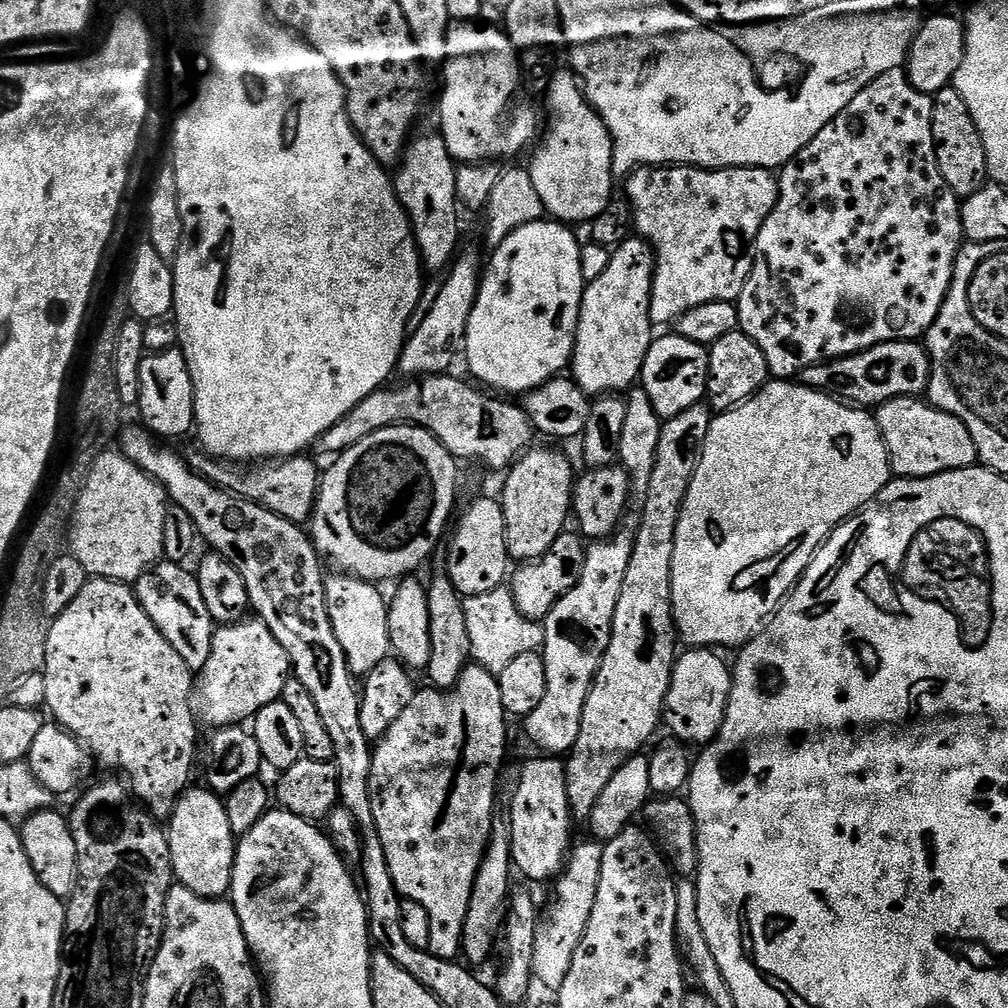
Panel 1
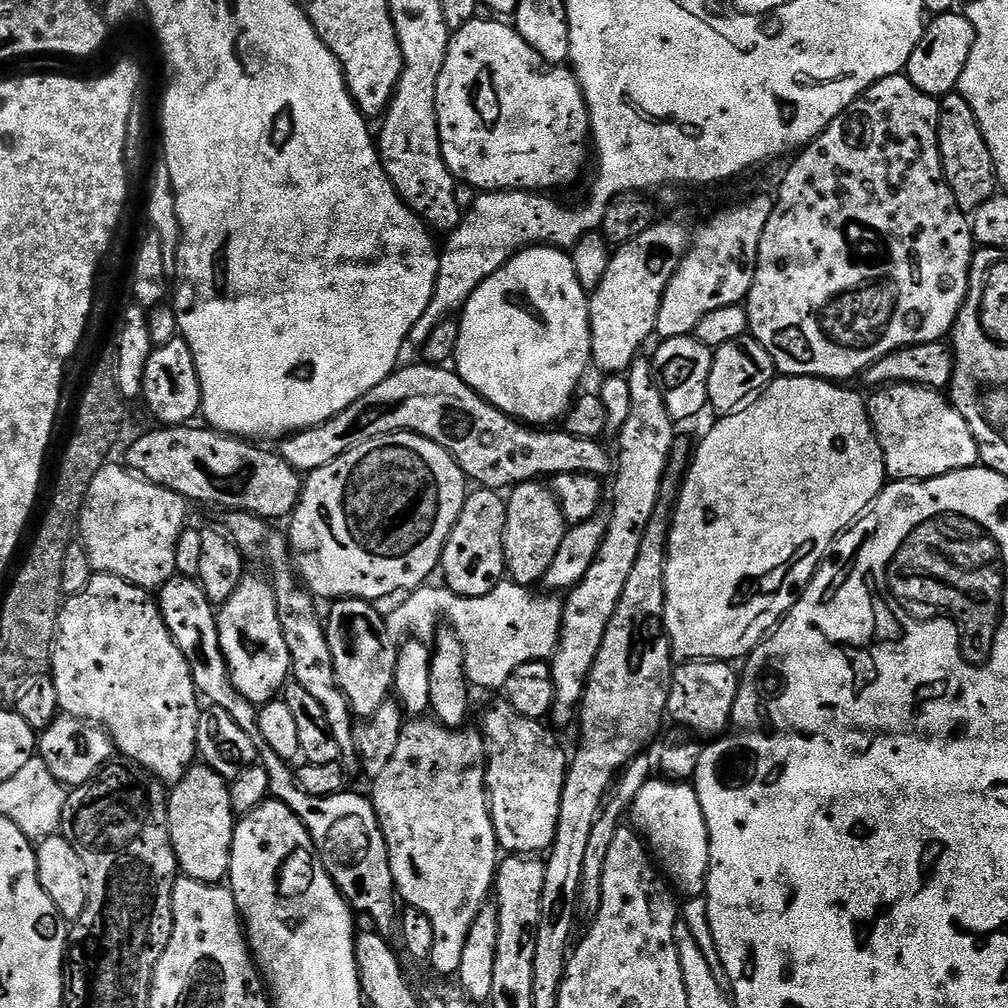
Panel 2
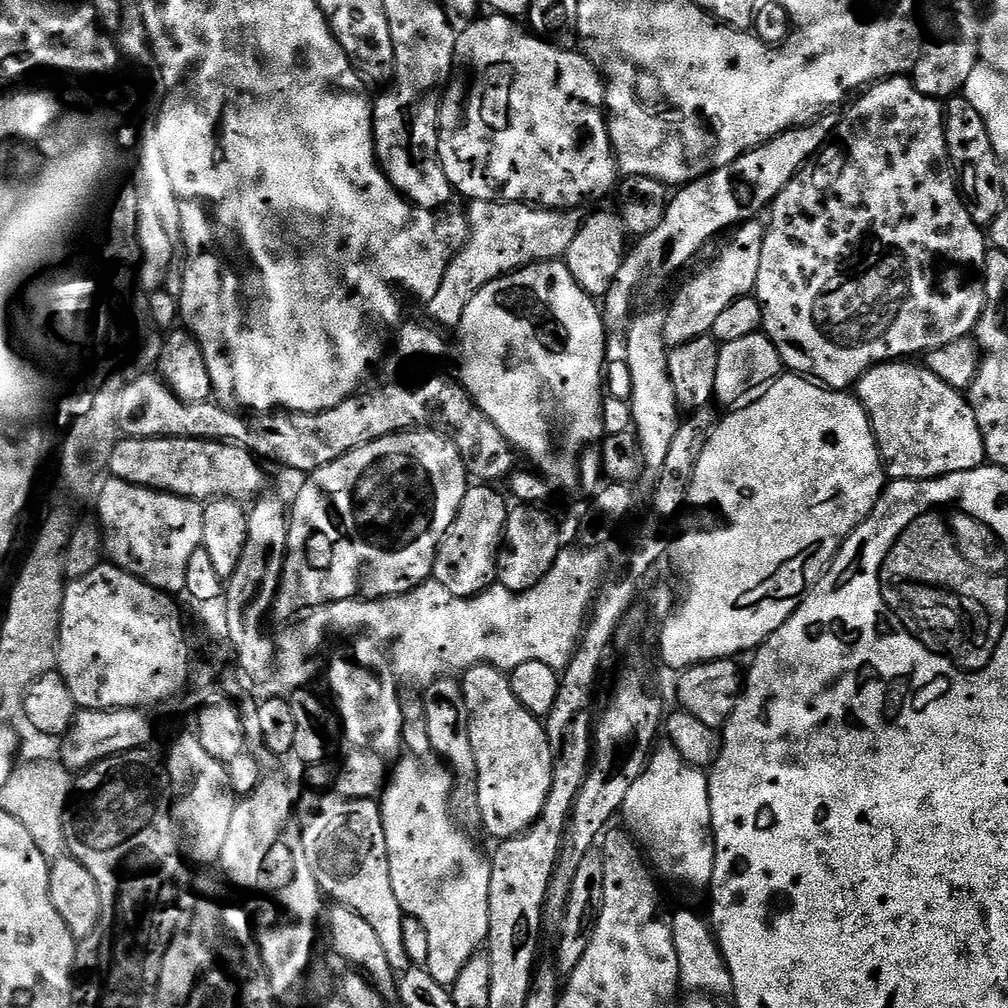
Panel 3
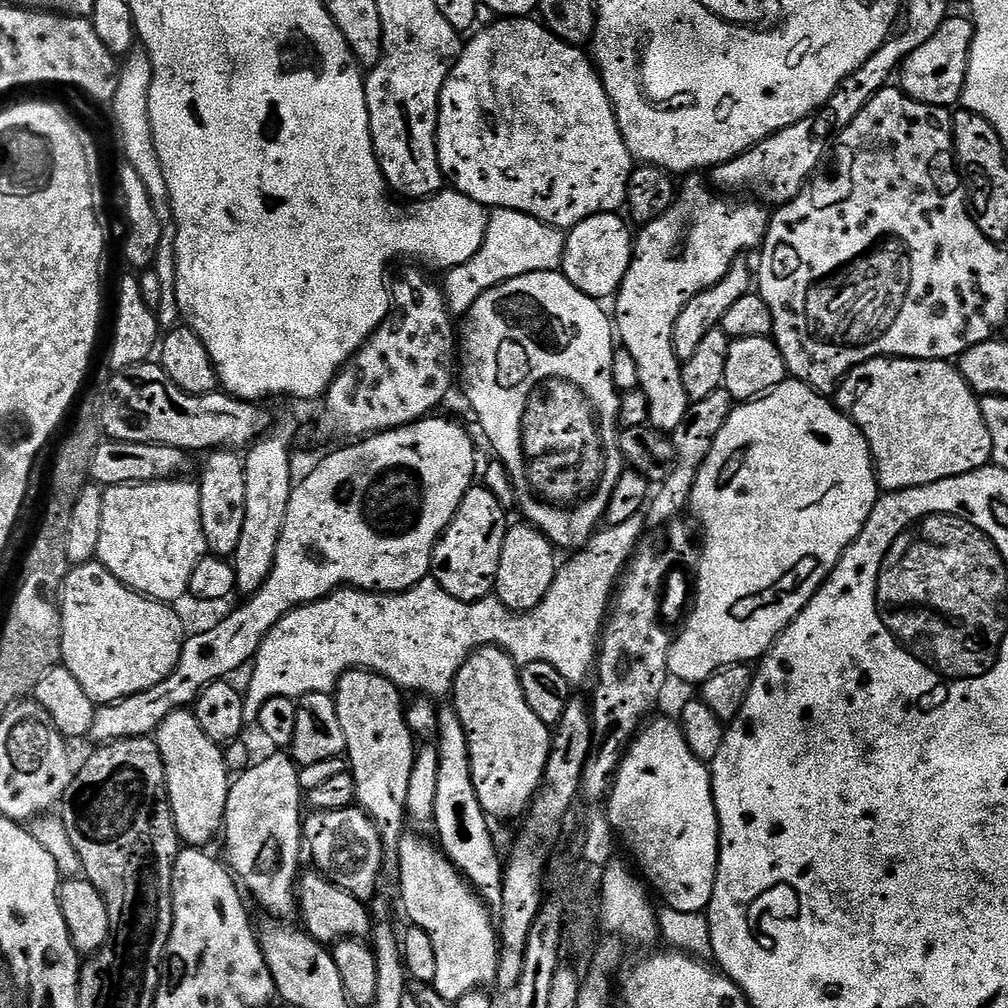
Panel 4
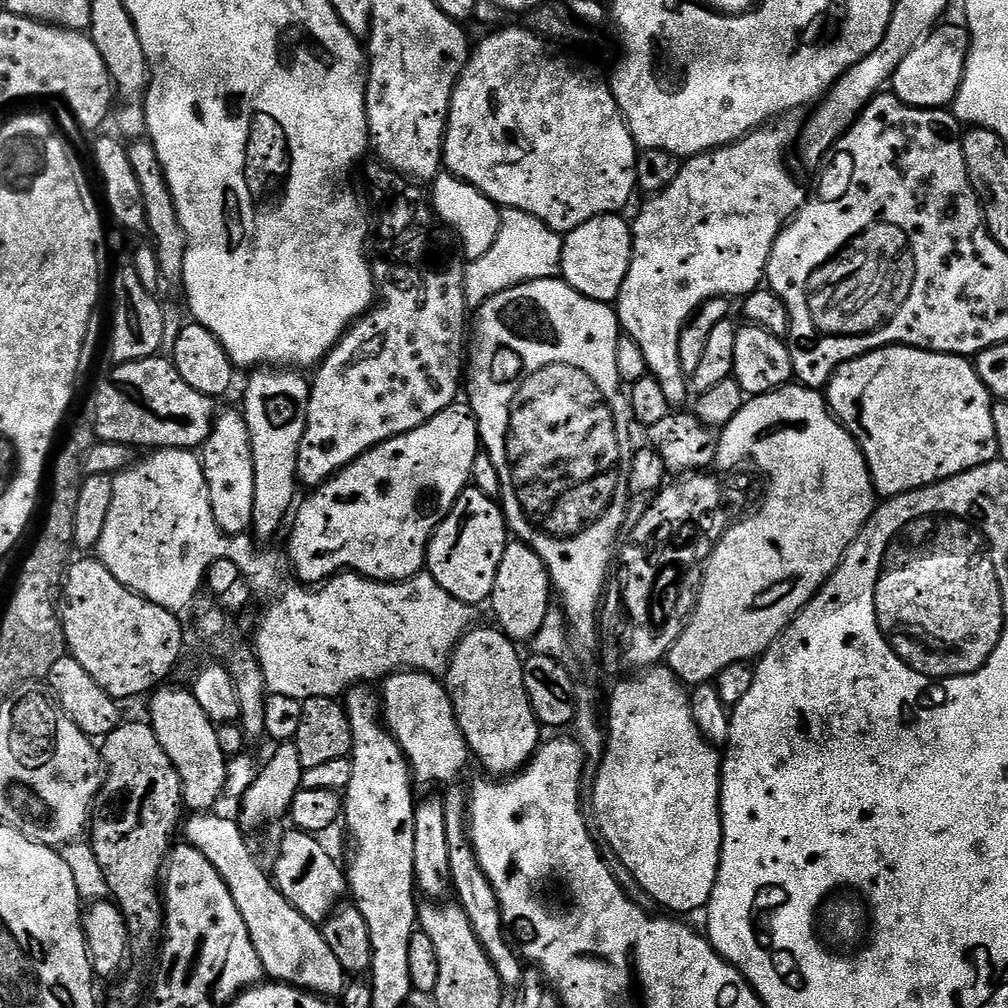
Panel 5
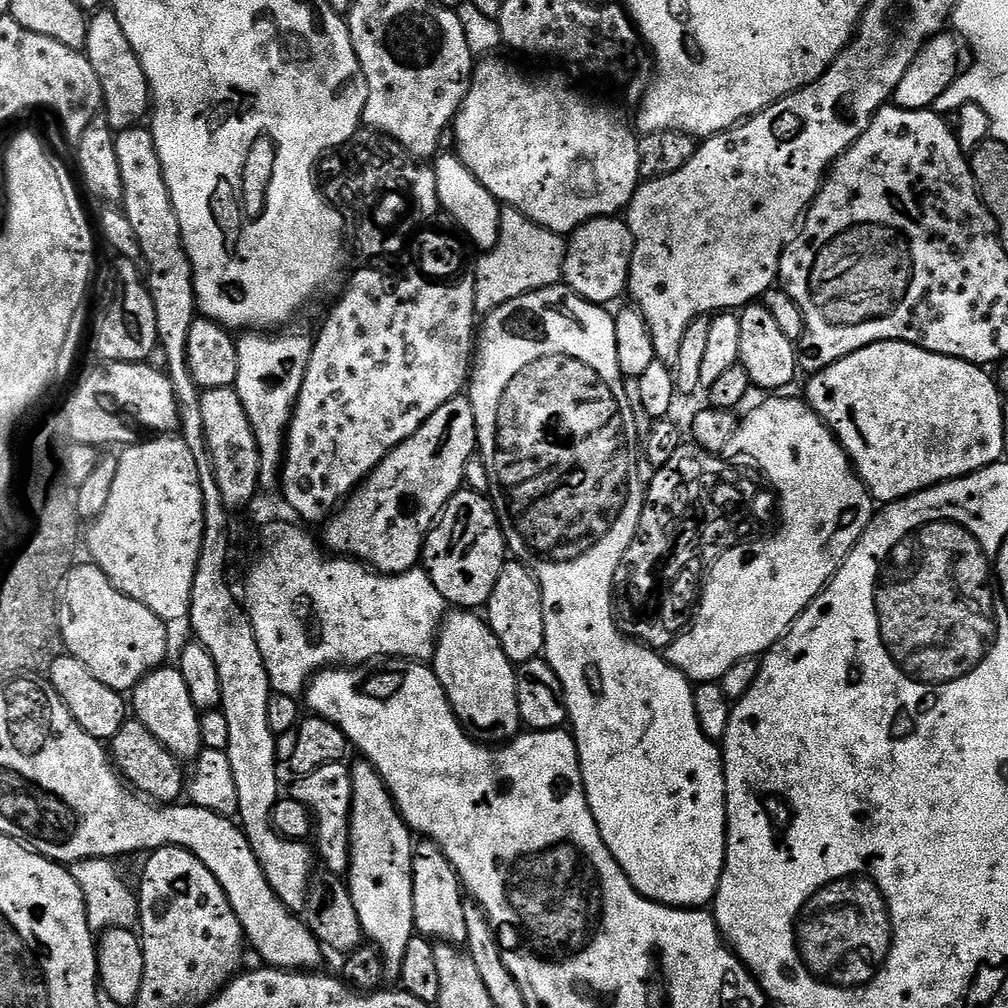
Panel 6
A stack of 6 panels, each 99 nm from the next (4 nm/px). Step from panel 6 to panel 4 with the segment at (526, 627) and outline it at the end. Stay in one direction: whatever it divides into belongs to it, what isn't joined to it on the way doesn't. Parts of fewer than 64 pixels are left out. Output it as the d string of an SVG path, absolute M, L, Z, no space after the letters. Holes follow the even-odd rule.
M527 522L513 523L502 542L502 558L498 562L496 575L495 599L501 600L512 612L529 612L546 598L550 586L556 577L558 567L557 549Z

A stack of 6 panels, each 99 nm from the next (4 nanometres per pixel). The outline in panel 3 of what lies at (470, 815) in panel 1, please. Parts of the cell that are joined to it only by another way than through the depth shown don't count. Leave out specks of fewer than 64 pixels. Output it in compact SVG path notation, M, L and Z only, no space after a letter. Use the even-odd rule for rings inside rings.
M411 754L405 755L400 762L391 771L378 800L388 842L394 894L398 894L405 917L426 926L430 938L428 973L434 982L450 986L462 974L467 963L488 943L492 861L480 853L479 846L466 833L460 832L461 825L454 815L454 777L451 771L443 763L428 764L432 762L425 762Z

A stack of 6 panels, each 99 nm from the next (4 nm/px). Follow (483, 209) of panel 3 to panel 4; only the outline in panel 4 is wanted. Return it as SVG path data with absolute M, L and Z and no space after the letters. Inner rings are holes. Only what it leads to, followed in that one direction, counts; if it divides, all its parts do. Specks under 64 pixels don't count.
M513 208L491 209L488 213L486 238L478 254L474 254L474 258L462 266L447 269L445 276L448 277L442 280L448 311L453 317L463 318L474 306L474 302L495 284L518 278L522 274L557 271L564 262L565 239L565 233L561 229L552 228L530 214Z

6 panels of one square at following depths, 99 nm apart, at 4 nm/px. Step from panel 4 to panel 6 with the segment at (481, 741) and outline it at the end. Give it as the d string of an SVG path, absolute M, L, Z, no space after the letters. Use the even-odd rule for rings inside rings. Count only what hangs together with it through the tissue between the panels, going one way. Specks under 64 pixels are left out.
M472 610L449 611L440 625L430 667L446 690L452 712L469 736L481 742L507 742L521 731L516 693L517 665L506 658L483 615Z

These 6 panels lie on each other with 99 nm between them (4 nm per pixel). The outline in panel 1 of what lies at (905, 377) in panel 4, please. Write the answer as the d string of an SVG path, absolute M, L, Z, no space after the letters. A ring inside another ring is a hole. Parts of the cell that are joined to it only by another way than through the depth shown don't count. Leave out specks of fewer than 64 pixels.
M899 396L875 409L876 424L888 451L888 465L900 478L937 476L943 472L953 472L959 468L970 468L977 463L976 447L970 438L970 430L958 418L938 410L927 399L915 396Z

